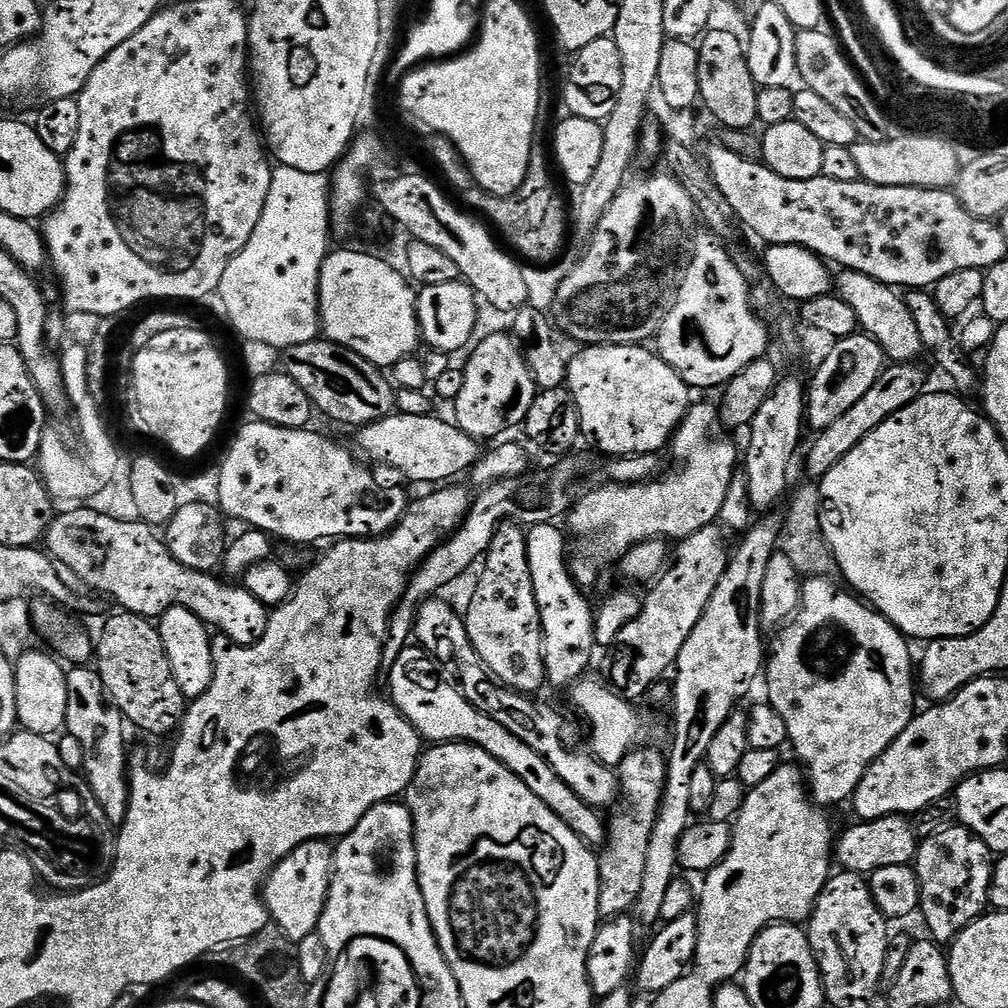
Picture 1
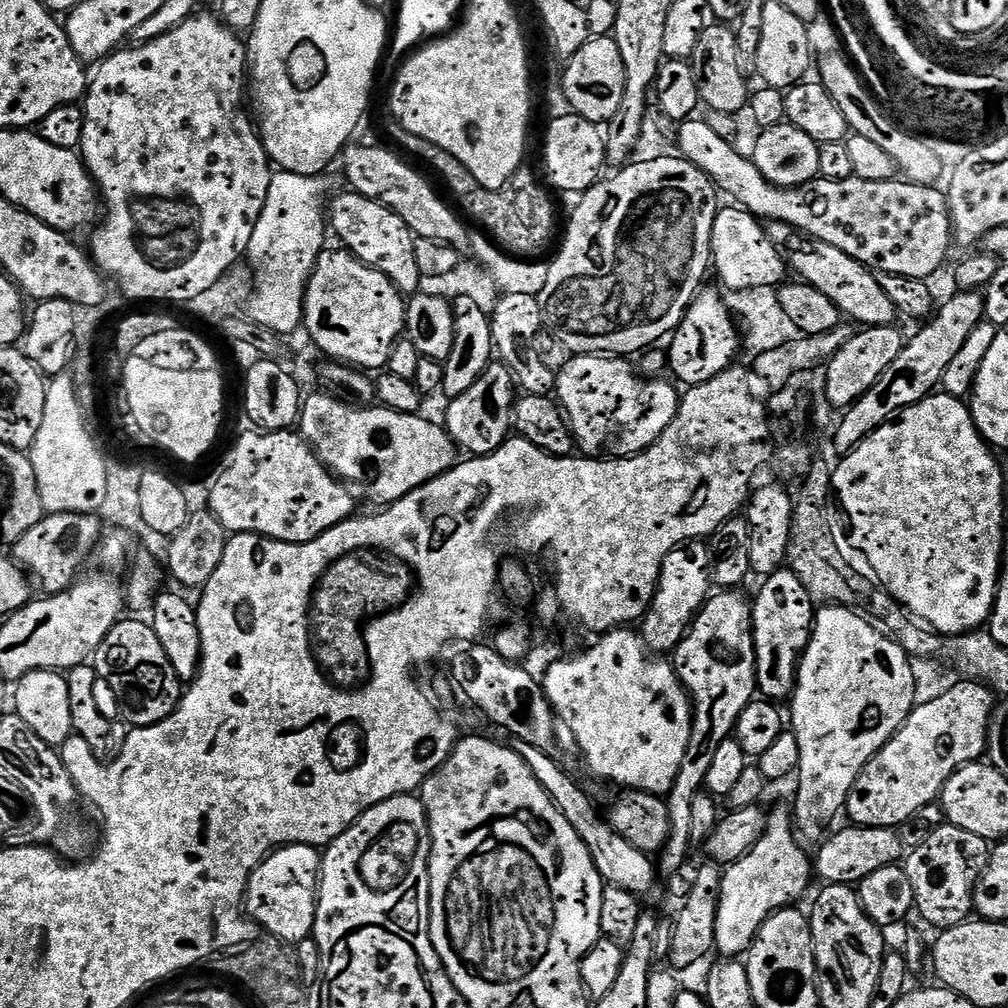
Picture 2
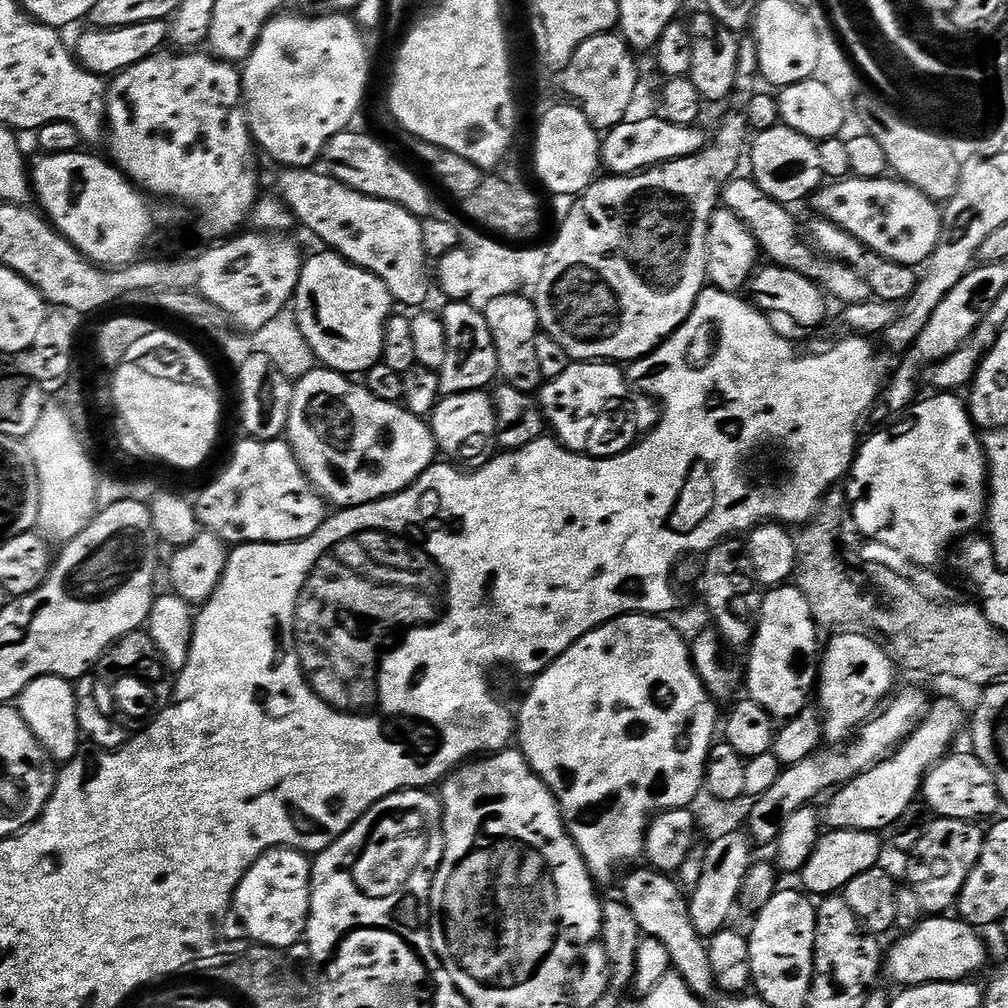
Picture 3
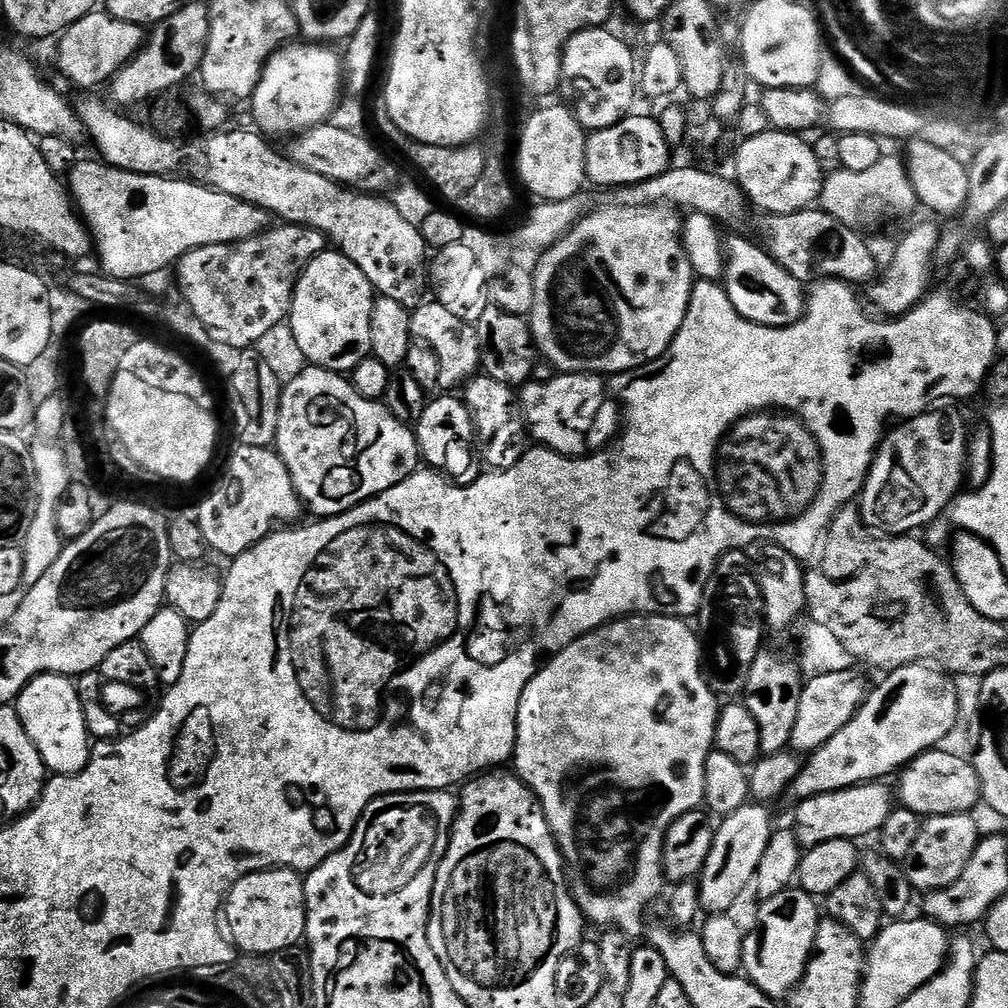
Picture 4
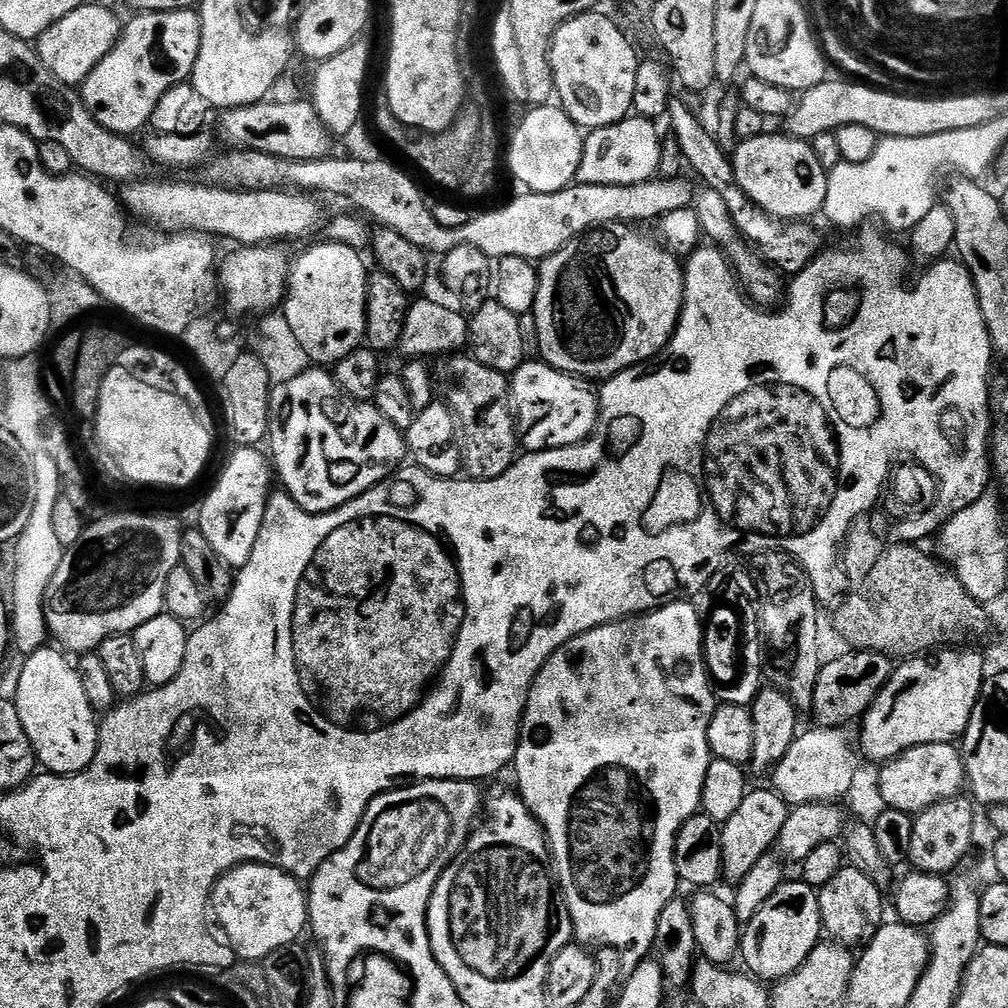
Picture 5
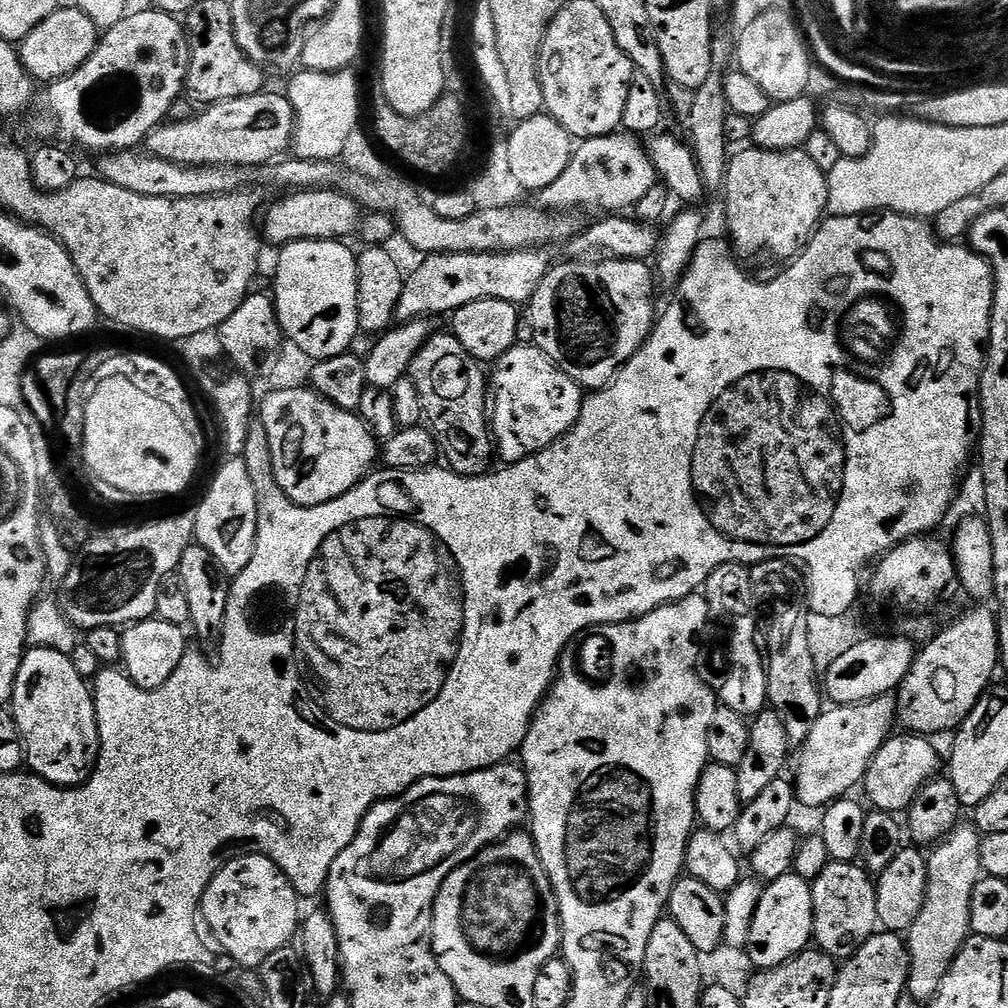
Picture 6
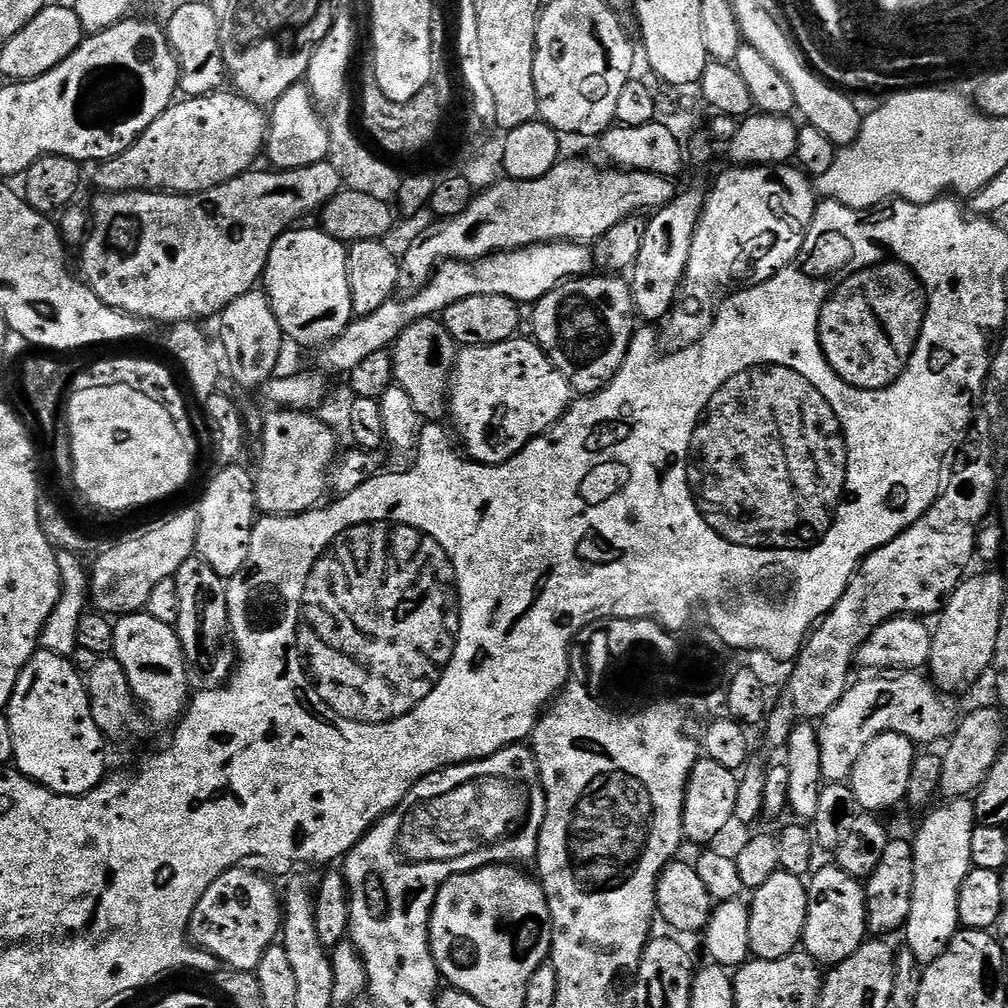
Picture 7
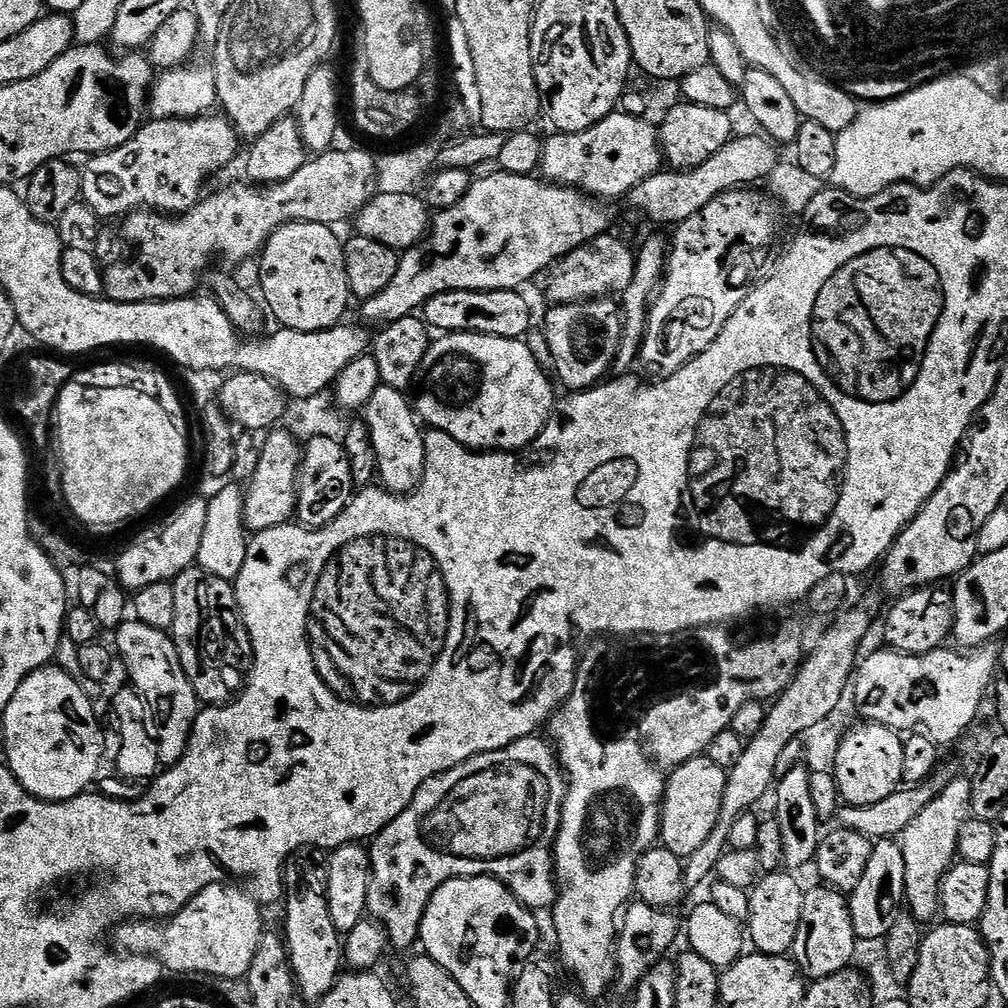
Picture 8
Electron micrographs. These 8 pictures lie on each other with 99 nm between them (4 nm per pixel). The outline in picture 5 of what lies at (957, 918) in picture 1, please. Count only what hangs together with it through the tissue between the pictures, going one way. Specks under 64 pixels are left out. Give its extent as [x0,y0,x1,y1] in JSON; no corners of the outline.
[907,795,972,877]

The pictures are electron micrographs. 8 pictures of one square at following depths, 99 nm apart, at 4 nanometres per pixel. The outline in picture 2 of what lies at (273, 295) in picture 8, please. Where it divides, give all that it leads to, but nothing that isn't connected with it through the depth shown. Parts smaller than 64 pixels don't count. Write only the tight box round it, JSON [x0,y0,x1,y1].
[302,252,405,370]

